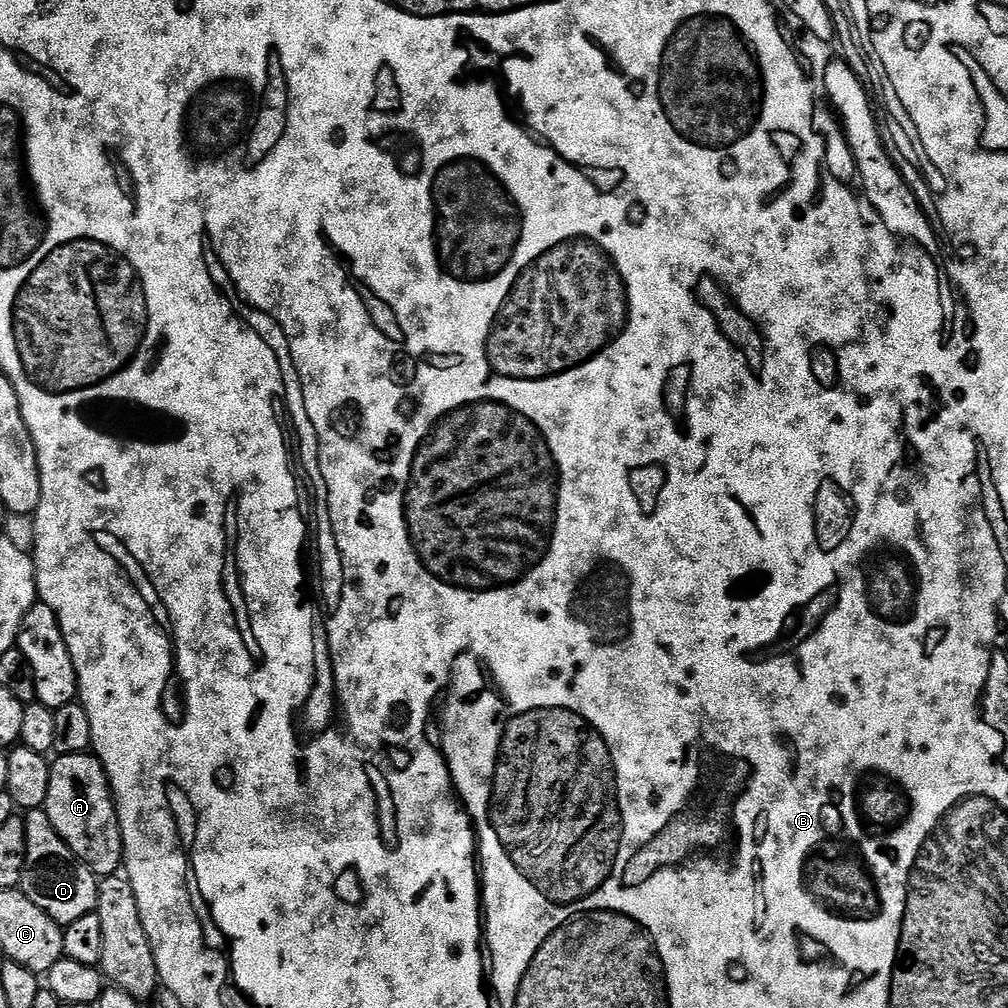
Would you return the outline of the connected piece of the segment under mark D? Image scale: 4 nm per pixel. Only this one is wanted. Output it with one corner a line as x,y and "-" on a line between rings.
29,811
23,817
23,822
26,830
26,862
18,885
19,892
26,894
26,898
38,906
38,910
54,918
54,922
61,926
93,915
100,889
96,873
73,854
68,843
54,830
47,812

